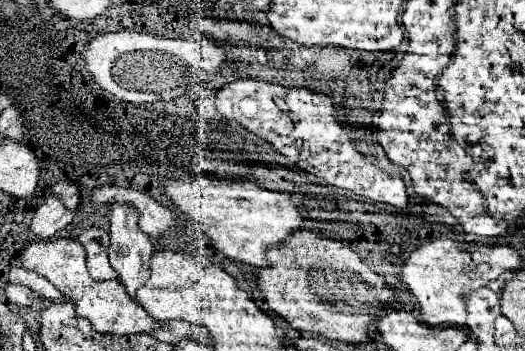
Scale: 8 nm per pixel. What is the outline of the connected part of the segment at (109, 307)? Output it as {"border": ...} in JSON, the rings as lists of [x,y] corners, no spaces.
{"border":[[[47,239],[29,243],[21,251],[21,265],[29,271],[35,271],[43,275],[47,281],[51,281],[65,297],[69,297],[75,303],[75,315],[89,319],[93,329],[97,333],[113,333],[113,335],[131,335],[131,333],[147,333],[151,327],[155,327],[155,319],[151,319],[145,309],[135,303],[125,287],[117,281],[95,281],[91,279],[87,267],[85,267],[85,247],[75,239]]]}

